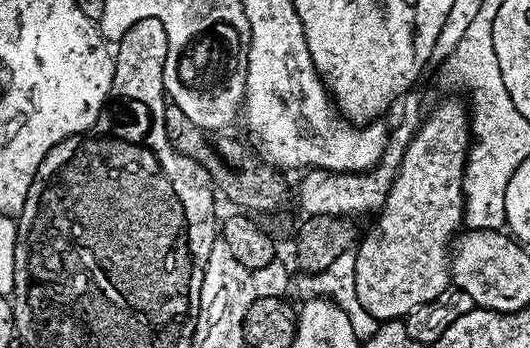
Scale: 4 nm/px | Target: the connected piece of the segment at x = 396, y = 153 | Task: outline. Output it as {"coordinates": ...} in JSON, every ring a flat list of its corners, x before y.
{"coordinates":[[412,91,404,94,401,99,401,119,399,123,390,128,386,141,385,151,382,152,382,157,371,170,364,173,351,172,329,172,325,169,308,169,300,177,299,183,299,205,306,216,314,216,317,214,331,214,334,217,343,216,350,217,357,213,372,213,378,212,387,198,388,191,392,187,392,181,396,177,399,170,401,159,404,158,404,153,408,149,409,143,412,141,413,135,419,129,423,119,423,110,421,111,421,97,417,91]]}

